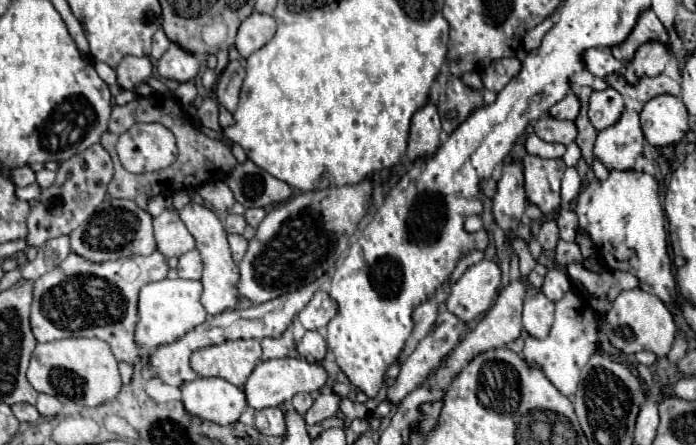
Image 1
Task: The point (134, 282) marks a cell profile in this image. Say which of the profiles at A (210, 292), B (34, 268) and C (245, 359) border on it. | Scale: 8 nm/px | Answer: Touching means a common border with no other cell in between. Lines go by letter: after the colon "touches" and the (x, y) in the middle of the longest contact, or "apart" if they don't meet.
A: apart
B: touches (53, 268)
C: apart

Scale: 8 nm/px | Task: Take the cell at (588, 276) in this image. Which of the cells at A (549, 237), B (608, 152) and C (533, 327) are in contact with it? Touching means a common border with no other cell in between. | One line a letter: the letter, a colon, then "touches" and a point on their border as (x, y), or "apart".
A: apart
B: apart
C: apart

